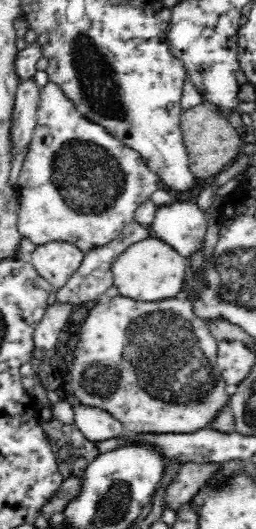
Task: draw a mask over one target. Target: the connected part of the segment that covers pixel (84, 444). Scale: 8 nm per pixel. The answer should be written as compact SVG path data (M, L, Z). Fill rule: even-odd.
M43 409L39 418L52 450L55 452L58 471L63 480L78 477L98 455L116 450L124 441L120 437L103 441L89 441L74 424L64 424Z

